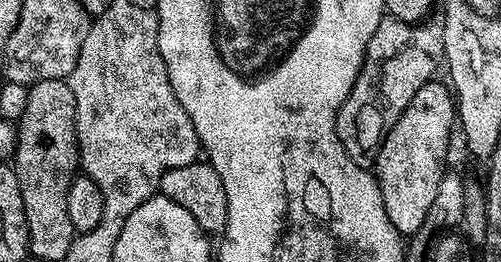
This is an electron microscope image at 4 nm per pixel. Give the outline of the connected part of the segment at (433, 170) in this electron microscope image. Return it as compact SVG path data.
M434 78L419 86L415 98L407 102L407 110L403 110L399 122L391 126L391 134L387 134L377 155L375 175L383 194L383 206L387 206L387 218L391 218L391 226L395 226L395 230L399 230L405 238L416 236L419 226L423 226L423 221L431 211L435 190L447 171L445 155L449 152L449 135L455 132L455 97L450 85L445 82L440 84L439 81L440 79Z

